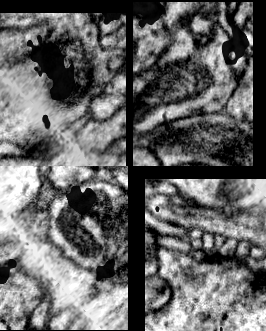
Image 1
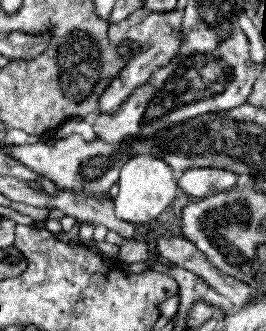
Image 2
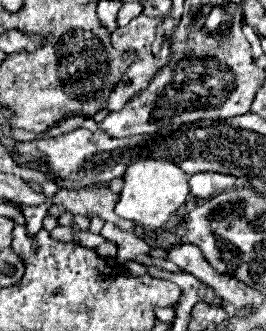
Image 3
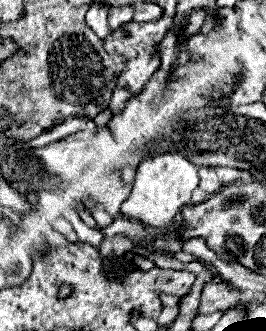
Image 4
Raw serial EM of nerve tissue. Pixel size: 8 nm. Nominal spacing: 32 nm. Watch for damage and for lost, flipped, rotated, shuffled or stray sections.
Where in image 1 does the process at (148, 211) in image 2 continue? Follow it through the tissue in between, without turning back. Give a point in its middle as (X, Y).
(6, 181)

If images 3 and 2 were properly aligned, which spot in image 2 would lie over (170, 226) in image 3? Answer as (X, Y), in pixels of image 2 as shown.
(161, 223)

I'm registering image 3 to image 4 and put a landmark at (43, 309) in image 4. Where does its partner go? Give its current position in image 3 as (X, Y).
(35, 308)

